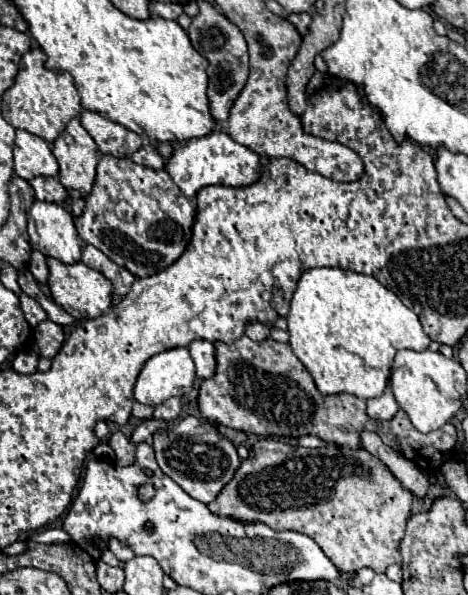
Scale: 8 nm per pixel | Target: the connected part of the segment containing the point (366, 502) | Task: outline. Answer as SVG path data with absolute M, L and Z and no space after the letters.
M260 438L258 442L254 442L254 446L250 448L250 456L240 464L238 474L234 474L234 478L226 484L226 490L222 490L222 494L218 494L218 498L214 502L208 504L208 508L218 514L218 516L226 516L226 518L234 518L238 522L262 522L268 524L274 530L294 530L294 532L302 532L306 536L310 536L314 542L318 542L318 546L322 548L322 552L332 560L332 564L340 570L340 572L350 572L356 570L360 566L376 566L383 567L383 573L390 564L400 564L402 556L398 554L398 546L404 538L406 532L406 522L410 518L410 506L412 506L414 496L408 490L402 490L400 482L392 476L392 472L378 460L374 458L370 452L366 452L364 448L360 450L350 450L350 448L338 448L338 446L322 446L322 448L302 448L302 446L294 446L282 440L274 440L274 438Z

